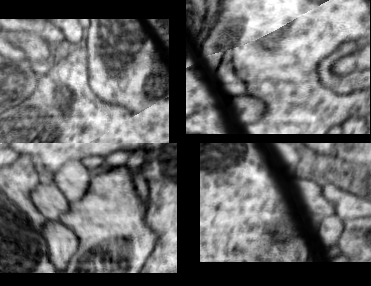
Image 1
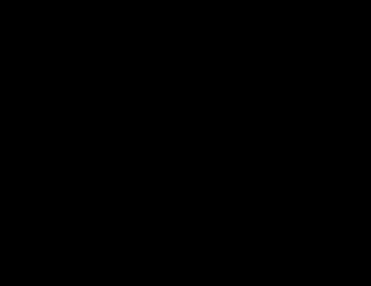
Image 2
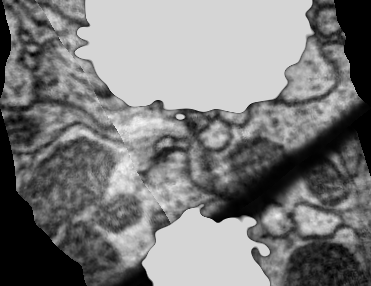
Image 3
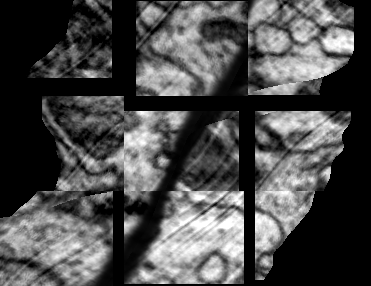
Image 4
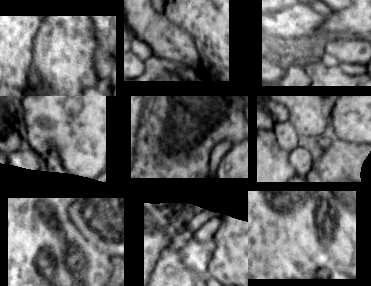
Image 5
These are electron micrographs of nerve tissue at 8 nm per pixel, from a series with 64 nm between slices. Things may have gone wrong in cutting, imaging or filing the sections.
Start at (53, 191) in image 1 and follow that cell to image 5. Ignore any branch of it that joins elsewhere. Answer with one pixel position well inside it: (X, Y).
(300, 158)

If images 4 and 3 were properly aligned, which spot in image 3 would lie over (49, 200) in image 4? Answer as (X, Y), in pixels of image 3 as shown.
(63, 91)

